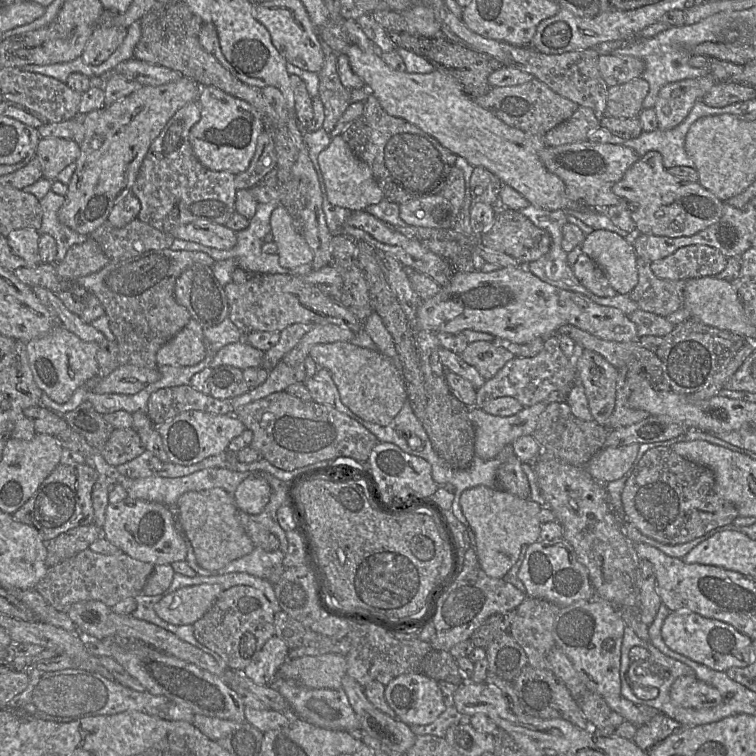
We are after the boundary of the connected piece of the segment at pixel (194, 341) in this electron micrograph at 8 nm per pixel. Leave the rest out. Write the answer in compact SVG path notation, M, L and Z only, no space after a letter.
M191 318L188 324L157 352L157 366L193 366L206 356L204 328Z

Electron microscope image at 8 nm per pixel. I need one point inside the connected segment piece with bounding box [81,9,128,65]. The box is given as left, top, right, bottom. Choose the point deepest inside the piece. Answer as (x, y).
(106, 37)

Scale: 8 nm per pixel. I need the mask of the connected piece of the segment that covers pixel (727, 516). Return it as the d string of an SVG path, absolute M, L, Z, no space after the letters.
M666 446L645 452L626 481L621 499L627 521L641 534L667 545L690 542L718 527L733 523L738 516L736 507L715 492L714 474L709 468L686 460Z

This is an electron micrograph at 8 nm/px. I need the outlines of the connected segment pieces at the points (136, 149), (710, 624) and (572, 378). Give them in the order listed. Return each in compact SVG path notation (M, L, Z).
M186 76L160 86L142 85L111 105L82 115L85 137L65 201L58 211L59 221L88 236L102 225L113 206L132 190L152 142L177 110L198 99L201 87Z
M670 612L662 624L661 636L671 650L712 670L726 672L732 667L746 667L753 661L752 640L748 636L730 624L694 612Z
M553 334L545 339L543 349L533 357L514 357L484 385L477 389L475 406L483 406L498 397L513 397L524 407L530 407L539 402L554 403L566 402L567 396L576 384L577 369L570 359L562 352L558 334Z

